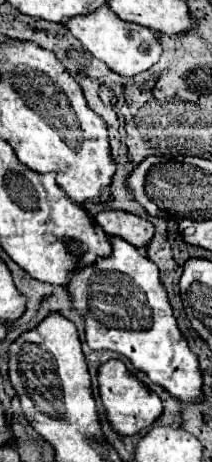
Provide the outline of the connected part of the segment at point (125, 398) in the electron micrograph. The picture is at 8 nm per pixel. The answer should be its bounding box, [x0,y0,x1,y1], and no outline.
[99,359,163,435]

